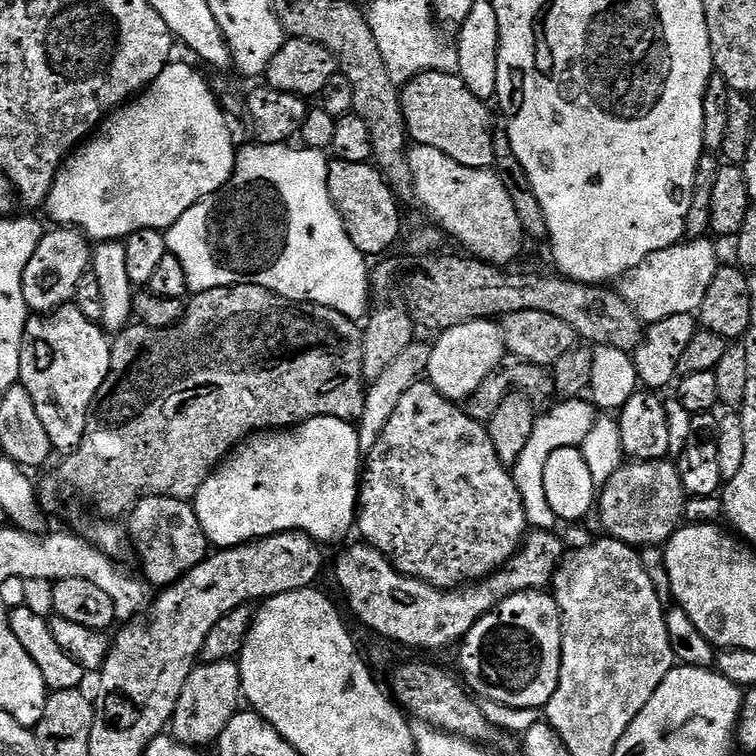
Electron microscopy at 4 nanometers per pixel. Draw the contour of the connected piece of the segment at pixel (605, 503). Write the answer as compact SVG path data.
M671 459L663 460L632 460L625 462L598 494L598 516L600 524L607 535L613 540L621 540L623 544L637 550L654 548L667 544L685 523L684 508L687 506L689 495L682 486L679 467Z

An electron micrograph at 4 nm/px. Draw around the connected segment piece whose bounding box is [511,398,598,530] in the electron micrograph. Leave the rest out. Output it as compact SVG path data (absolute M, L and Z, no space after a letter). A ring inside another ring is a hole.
M561 399L554 405L552 412L539 417L536 421L534 434L530 434L530 442L526 442L526 450L518 458L518 462L511 469L514 482L518 486L518 494L522 494L522 502L526 510L529 525L536 530L552 530L558 521L554 510L550 510L550 502L546 499L546 462L550 462L550 454L563 448L580 448L586 434L590 433L598 417L595 404L587 399Z

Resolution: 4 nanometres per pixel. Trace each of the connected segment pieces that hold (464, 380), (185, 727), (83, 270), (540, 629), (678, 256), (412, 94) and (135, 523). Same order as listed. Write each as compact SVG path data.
M495 319L475 320L462 326L439 333L436 344L431 345L432 354L428 363L427 379L445 398L453 402L471 401L472 395L486 382L492 372L501 367L506 357L504 334Z
M223 660L213 664L201 663L192 669L190 678L186 678L186 686L182 686L178 706L172 715L171 735L177 743L183 745L215 745L222 730L226 730L226 722L230 722L230 718L236 716L241 704L239 663L236 660Z
M56 226L45 231L22 278L22 294L29 313L51 314L71 305L76 298L76 288L92 267L93 249L88 237L77 229Z
M551 591L506 597L465 634L459 645L460 668L467 687L477 697L493 700L496 706L547 709L554 690L558 690L563 629L560 607Z
M692 238L674 244L646 258L646 262L632 269L619 281L620 297L645 325L652 325L676 314L699 313L702 298L706 298L706 290L710 290L714 274L722 267L722 260L716 257L716 248L710 241L712 240L708 238Z
M426 71L416 74L403 85L400 105L404 111L404 125L413 145L430 146L442 150L454 162L467 168L491 169L496 163L496 132L492 128L489 105L480 100L450 72Z
M144 496L140 499L127 517L126 531L134 548L140 551L145 581L157 588L176 584L189 570L206 560L212 548L198 522L195 507L189 501L169 496Z

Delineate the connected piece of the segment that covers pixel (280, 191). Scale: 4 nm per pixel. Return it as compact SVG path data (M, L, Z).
M251 143L246 145L245 148L241 147L236 153L238 178L229 180L217 195L207 200L200 200L194 206L190 206L190 210L186 210L186 214L182 214L182 218L178 218L178 222L174 222L172 227L167 229L168 251L178 258L178 262L182 262L182 270L186 270L189 289L193 293L198 293L215 288L229 288L235 284L253 284L254 286L262 286L287 300L295 300L297 304L326 306L338 310L338 314L348 316L351 320L363 321L370 312L370 307L368 308L368 300L370 301L370 264L365 256L356 249L354 242L350 242L350 234L346 230L340 211L334 206L334 202L330 198L330 190L328 189L329 157L318 148L305 148L303 146L292 148L293 146L288 144Z

